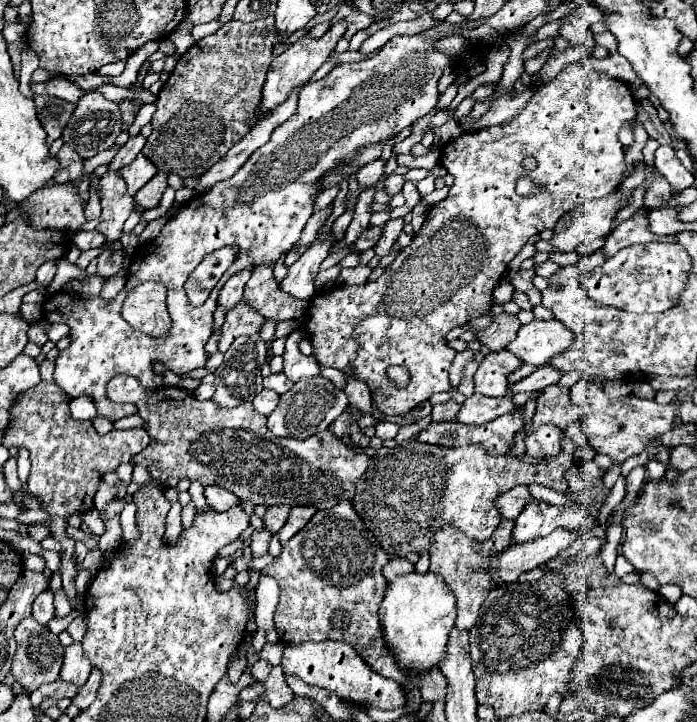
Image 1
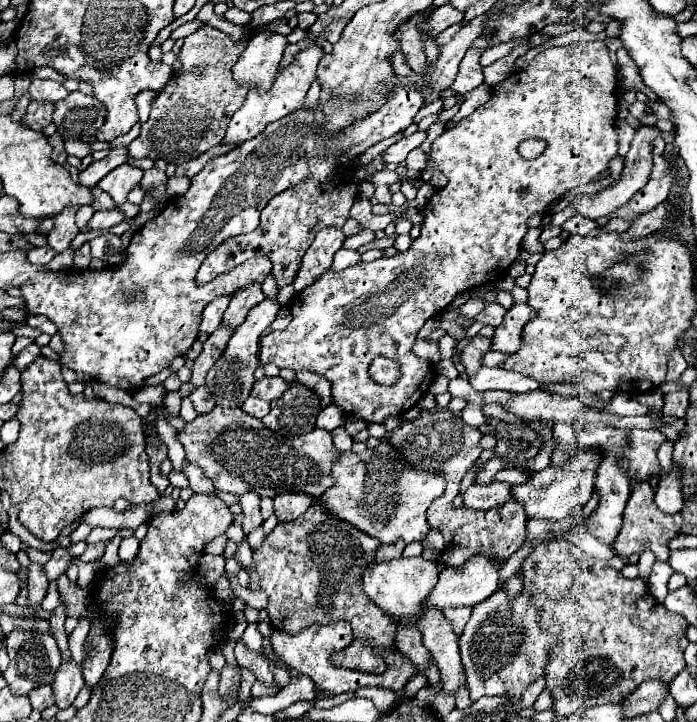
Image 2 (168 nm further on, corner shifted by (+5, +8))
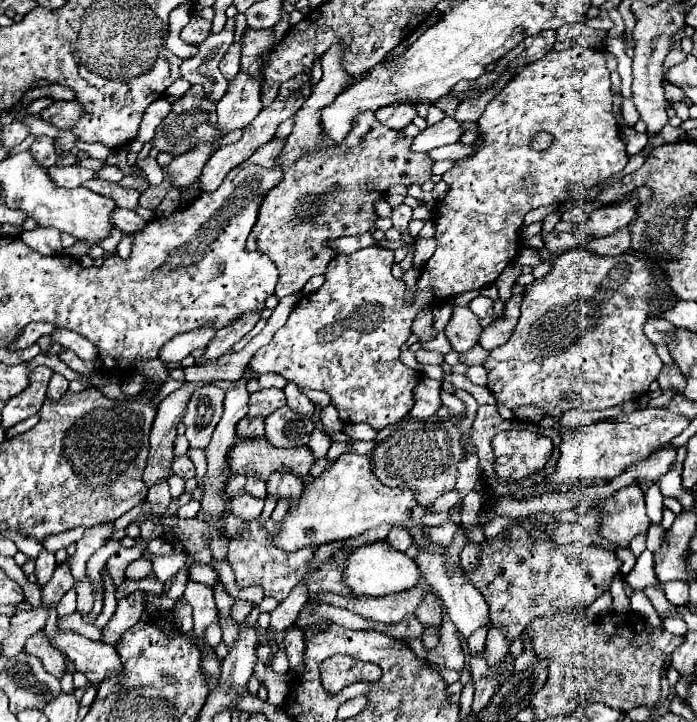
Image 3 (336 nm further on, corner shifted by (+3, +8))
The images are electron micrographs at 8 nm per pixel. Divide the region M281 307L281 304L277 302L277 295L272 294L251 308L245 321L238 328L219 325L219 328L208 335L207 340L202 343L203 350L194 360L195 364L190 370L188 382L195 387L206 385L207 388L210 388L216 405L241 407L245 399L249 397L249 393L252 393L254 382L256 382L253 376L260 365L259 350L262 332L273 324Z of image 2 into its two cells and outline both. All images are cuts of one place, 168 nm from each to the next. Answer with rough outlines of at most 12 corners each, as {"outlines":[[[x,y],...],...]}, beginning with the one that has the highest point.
{"outlines":[[[272,294],[234,329],[206,374],[216,405],[252,393],[263,330],[281,308]],[[219,325],[205,342],[188,382],[206,385],[206,374],[222,356],[234,329]]]}

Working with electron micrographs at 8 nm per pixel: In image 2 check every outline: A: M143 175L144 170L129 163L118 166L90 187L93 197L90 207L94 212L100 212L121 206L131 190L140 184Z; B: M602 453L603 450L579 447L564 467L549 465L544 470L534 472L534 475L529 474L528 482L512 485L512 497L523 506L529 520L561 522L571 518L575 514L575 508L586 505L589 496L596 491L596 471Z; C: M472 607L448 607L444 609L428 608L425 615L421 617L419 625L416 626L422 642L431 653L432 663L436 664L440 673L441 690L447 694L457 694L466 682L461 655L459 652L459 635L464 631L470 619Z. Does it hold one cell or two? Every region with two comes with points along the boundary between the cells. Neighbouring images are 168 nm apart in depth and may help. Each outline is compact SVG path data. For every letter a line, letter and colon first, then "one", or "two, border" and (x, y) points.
A: two, border (97, 185), (108, 195), (118, 206)
B: one
C: two, border (442, 609), (442, 614), (458, 635)

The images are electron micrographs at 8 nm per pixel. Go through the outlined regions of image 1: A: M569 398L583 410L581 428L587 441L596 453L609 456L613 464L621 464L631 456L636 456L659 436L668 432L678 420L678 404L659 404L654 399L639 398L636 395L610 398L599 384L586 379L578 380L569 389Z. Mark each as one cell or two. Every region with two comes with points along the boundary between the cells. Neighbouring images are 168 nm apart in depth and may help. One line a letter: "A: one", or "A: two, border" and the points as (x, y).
A: one

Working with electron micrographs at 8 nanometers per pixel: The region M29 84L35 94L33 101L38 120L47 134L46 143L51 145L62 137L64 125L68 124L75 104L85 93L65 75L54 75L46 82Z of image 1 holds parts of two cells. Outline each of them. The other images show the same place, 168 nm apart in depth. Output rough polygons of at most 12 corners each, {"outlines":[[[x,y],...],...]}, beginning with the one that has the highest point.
{"outlines":[[[65,75],[30,82],[35,95],[77,104],[84,91]],[[51,96],[33,98],[51,145],[62,137],[75,105]]]}

